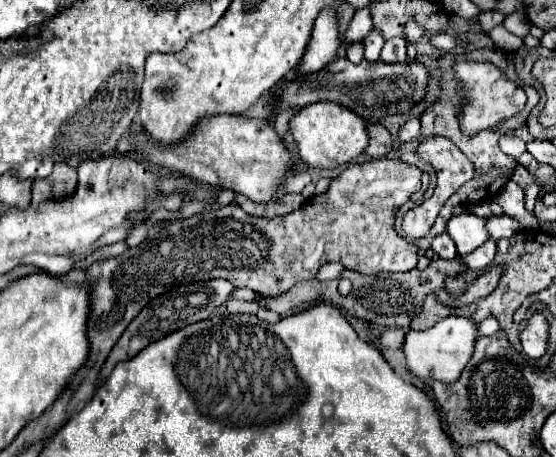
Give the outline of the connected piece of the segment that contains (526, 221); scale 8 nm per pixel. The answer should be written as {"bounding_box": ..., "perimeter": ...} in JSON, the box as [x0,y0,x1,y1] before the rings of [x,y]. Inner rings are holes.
{"bounding_box":[494,180,540,230],"perimeter":[[[508,180],[508,184],[494,196],[494,202],[502,206],[506,216],[518,220],[522,228],[536,230],[540,226],[540,220],[536,218],[536,214],[526,210],[526,206],[524,206],[524,190],[514,180]]]}

